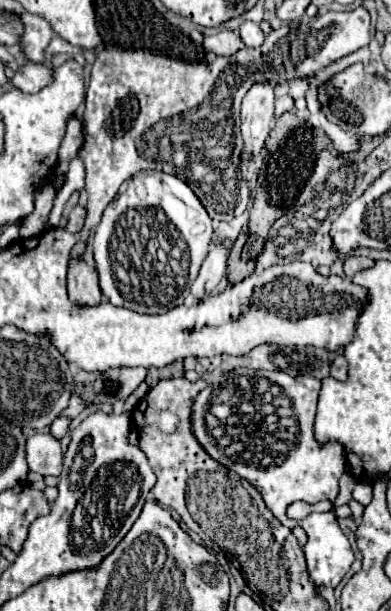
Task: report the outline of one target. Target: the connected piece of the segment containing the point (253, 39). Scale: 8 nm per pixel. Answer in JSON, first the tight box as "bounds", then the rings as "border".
{"bounds":[240,21,264,47],"border":[[[244,21],[244,23],[240,25],[240,37],[242,37],[242,41],[244,41],[248,47],[260,47],[260,45],[264,43],[264,33],[262,33],[262,29],[260,29],[256,23],[252,23],[252,21]]]}

